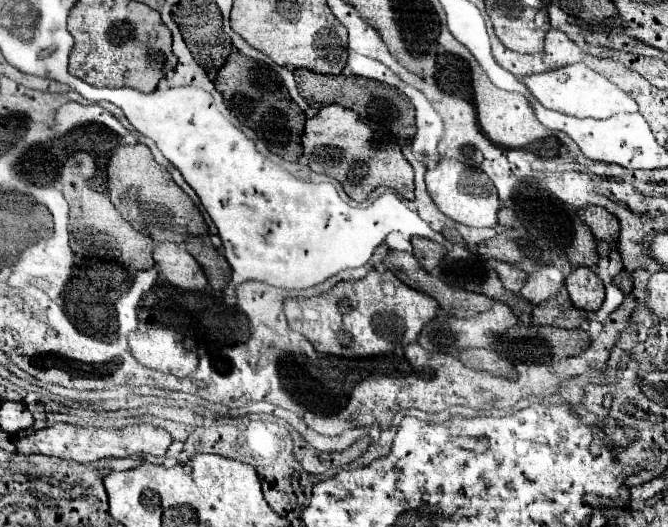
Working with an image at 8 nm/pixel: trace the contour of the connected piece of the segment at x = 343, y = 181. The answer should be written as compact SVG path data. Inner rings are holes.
M326 105L322 107L314 117L310 117L306 121L304 127L304 135L302 135L302 147L304 147L304 155L308 157L308 165L312 171L316 173L324 173L334 177L344 191L354 199L354 201L364 201L376 187L386 185L396 189L404 199L412 199L414 197L414 171L410 167L408 161L404 161L404 155L400 151L400 145L396 143L396 147L374 147L372 145L372 129L362 121L362 117L350 109L338 107L338 105Z

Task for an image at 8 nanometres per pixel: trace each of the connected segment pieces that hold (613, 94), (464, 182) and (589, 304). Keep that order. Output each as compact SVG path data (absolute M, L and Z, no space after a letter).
M574 63L566 65L548 73L538 73L538 75L528 75L522 79L522 83L532 91L532 95L548 109L560 111L564 115L572 117L592 117L592 119L608 119L616 113L634 113L638 111L636 101L626 95L618 85L608 81L606 77L594 73L590 67Z
M442 159L434 169L426 171L426 187L436 203L436 207L450 219L468 227L494 227L498 225L496 213L500 209L500 199L494 183L484 171L470 167L458 159Z
M574 267L564 285L578 309L596 311L604 301L604 283L590 267Z

